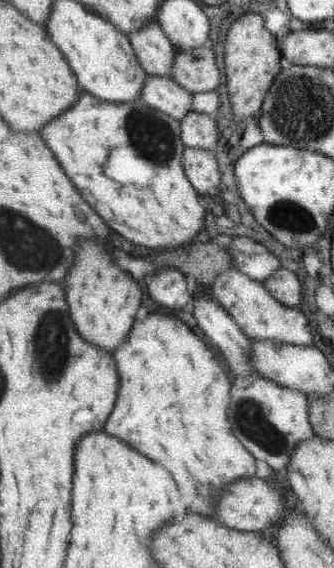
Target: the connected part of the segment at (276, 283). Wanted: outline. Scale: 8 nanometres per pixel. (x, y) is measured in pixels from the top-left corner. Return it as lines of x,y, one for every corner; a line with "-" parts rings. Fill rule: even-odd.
278,267
270,277
266,277
262,285
282,305
298,308
302,303
302,294
300,294
302,288
299,279
282,267

